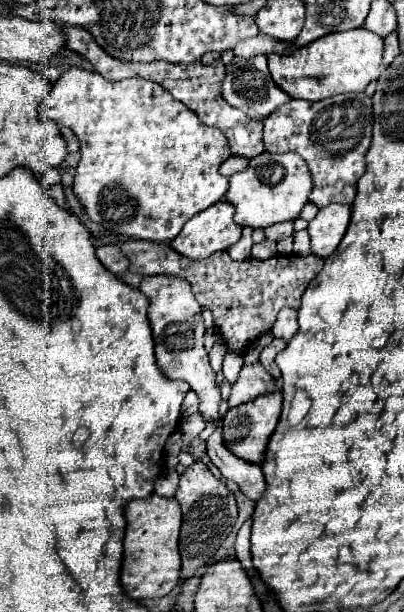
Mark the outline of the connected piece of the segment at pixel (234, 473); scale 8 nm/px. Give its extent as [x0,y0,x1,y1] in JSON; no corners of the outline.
[207,428,267,502]

